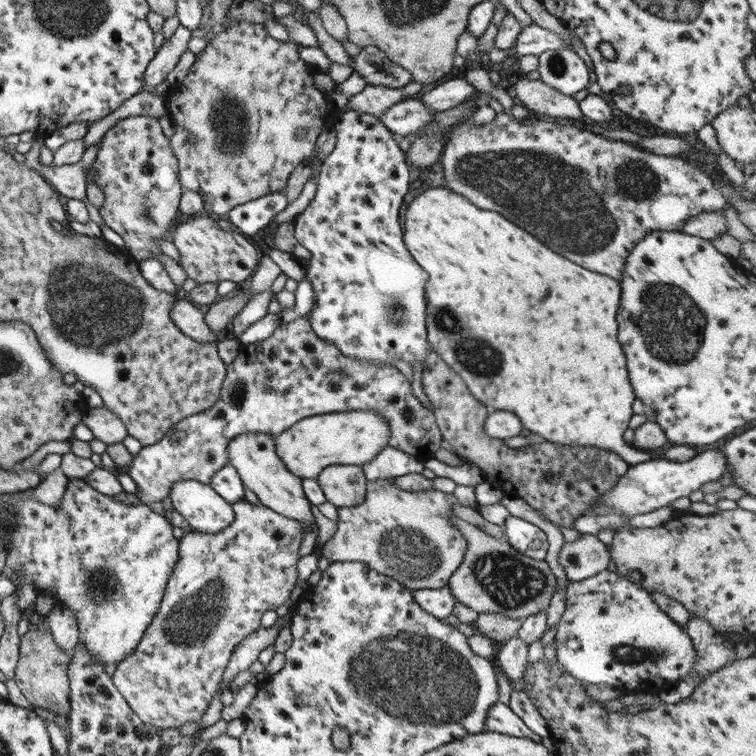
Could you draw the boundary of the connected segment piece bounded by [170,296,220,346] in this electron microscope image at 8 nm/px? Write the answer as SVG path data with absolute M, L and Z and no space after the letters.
M184 296L174 302L171 313L172 321L184 335L198 342L207 342L209 346L215 345L219 340L220 335L214 334L206 325L205 310L192 304Z

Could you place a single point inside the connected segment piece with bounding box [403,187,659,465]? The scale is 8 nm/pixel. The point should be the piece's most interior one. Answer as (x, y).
(529, 332)

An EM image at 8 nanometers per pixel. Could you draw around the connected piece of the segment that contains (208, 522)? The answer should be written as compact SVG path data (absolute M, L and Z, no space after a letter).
M181 480L169 492L173 510L189 524L191 530L218 534L232 524L234 511L210 485L194 480Z

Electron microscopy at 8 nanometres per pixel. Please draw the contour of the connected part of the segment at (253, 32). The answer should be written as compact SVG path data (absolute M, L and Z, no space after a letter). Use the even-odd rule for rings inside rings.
M233 20L230 26L220 26L222 30L216 30L217 35L212 39L204 51L196 55L196 60L190 71L184 78L184 81L173 86L166 97L167 112L172 120L174 135L170 138L170 144L179 164L179 181L184 191L191 190L199 192L204 199L204 207L214 214L227 215L235 206L240 206L250 200L256 200L261 196L272 194L274 192L283 193L287 180L292 171L300 165L308 163L316 146L318 135L326 128L329 128L338 120L341 111L337 108L334 101L324 92L320 92L315 87L313 76L314 68L300 59L300 47L303 44L296 44L291 40L282 42L272 38L265 29L264 24L257 22L248 22L247 20ZM298 129L304 129L306 135L300 139L296 136ZM194 136L195 143L190 143L189 139Z

